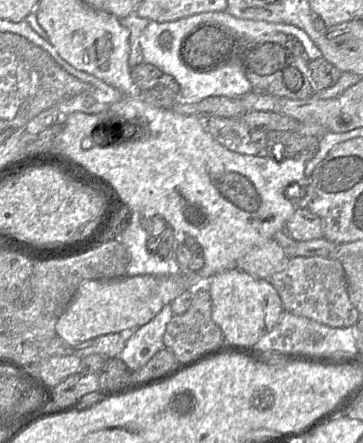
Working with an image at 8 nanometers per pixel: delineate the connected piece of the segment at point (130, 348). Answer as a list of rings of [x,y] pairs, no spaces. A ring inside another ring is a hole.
[[[167,304],[148,323],[134,330],[118,357],[132,371],[142,368],[155,353],[165,347],[163,336],[173,316],[172,304]]]

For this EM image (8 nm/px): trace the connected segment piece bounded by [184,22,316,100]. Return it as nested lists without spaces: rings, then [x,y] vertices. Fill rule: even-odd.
[[[208,22],[196,27],[192,39],[184,49],[184,61],[196,72],[211,72],[224,65],[237,65],[252,85],[252,92],[277,98],[306,100],[316,95],[310,78],[310,60],[303,44],[284,33],[267,35],[261,39],[241,39],[228,26]]]

